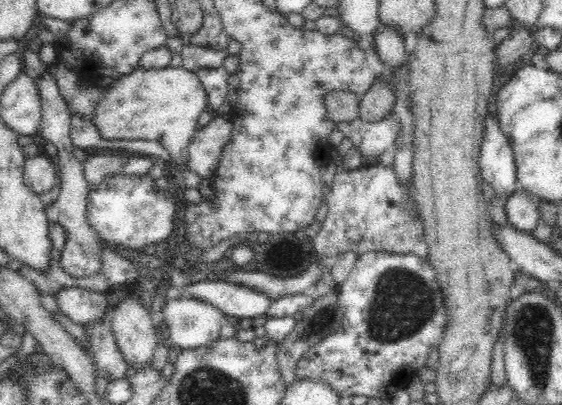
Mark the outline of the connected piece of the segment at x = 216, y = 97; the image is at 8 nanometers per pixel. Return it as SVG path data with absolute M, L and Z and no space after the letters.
M224 66L204 67L195 73L206 90L206 110L212 114L228 97L228 71Z

